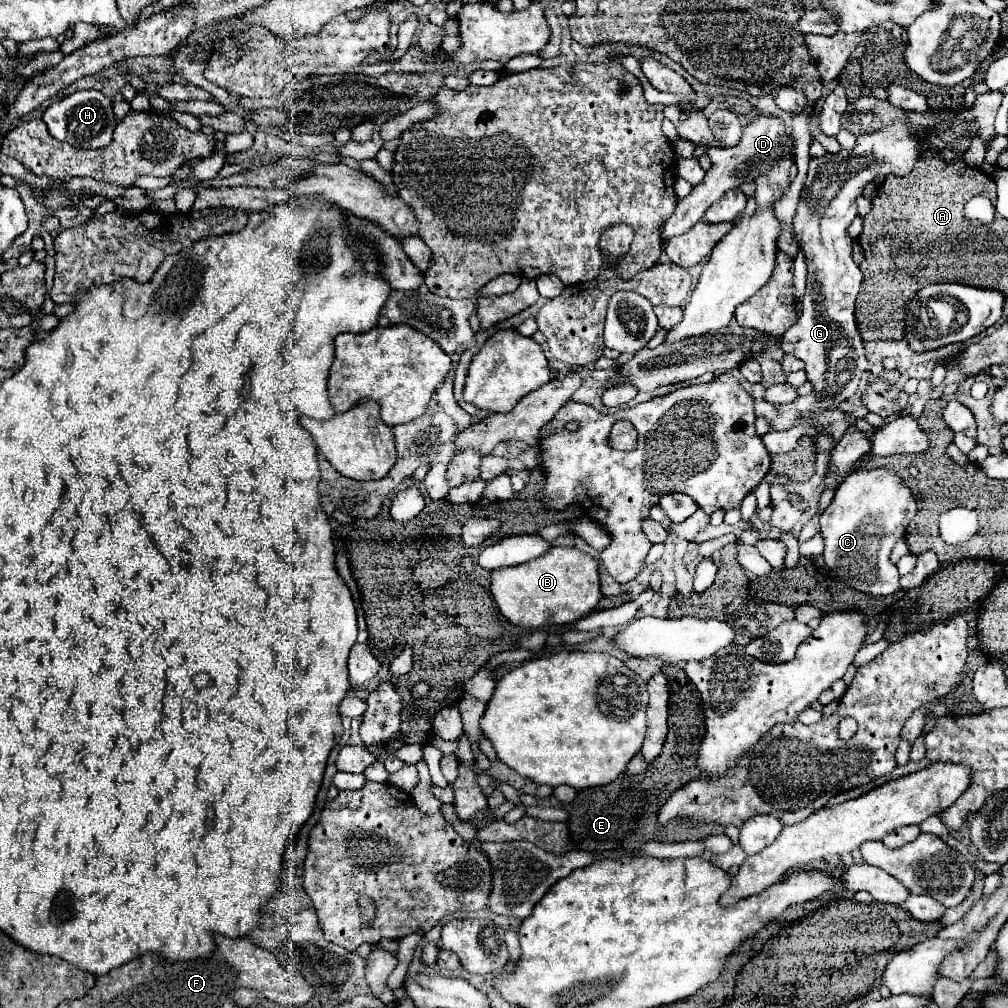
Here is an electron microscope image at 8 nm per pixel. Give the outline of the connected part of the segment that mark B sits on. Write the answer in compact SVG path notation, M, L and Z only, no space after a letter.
M551 548L531 562L493 570L491 596L499 612L515 626L569 624L587 616L601 598L597 562L577 548Z

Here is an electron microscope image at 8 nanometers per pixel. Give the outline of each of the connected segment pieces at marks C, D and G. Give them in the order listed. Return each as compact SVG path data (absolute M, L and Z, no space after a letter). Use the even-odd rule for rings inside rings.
M875 468L875 470L857 470L851 472L837 488L831 504L821 514L821 534L825 538L825 564L849 586L867 594L895 594L899 590L899 570L891 564L889 554L897 540L907 534L907 526L917 512L915 496L903 484L901 476L895 470Z
M755 116L751 120L751 124L747 124L743 128L741 142L735 146L735 150L733 148L725 148L725 150L723 148L707 148L707 154L709 154L713 166L707 170L703 182L693 186L693 190L683 200L677 202L675 212L661 226L661 240L667 242L667 240L687 232L695 222L703 220L705 210L713 202L717 202L727 190L737 188L743 182L755 180L761 172L775 166L789 152L791 152L791 142L789 142L789 136L785 134L783 122L777 118L767 118L767 116Z
M985 92L975 98L973 106L967 106L959 112L909 112L903 116L903 120L895 120L891 126L859 136L857 146L849 154L847 150L841 150L839 154L811 158L801 202L793 218L795 234L807 256L807 290L801 306L801 318L783 336L783 352L791 352L805 362L807 380L813 384L813 392L821 402L819 410L833 410L843 400L849 400L857 392L863 372L869 370L863 340L859 338L853 314L855 296L863 278L851 256L855 242L847 236L847 226L857 216L855 198L861 196L865 184L879 174L907 176L925 150L923 144L919 144L919 132L935 128L937 122L961 118L965 122L977 124L977 134L971 136L965 160L969 166L977 165L980 168L984 164L987 142L997 136L994 123L1002 98L1001 92ZM911 132L915 132L915 136L911 136Z

